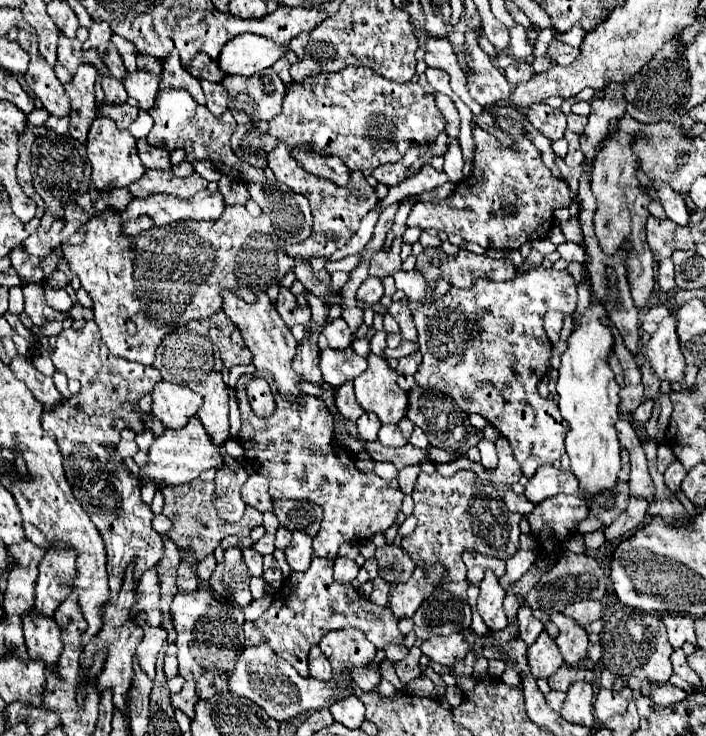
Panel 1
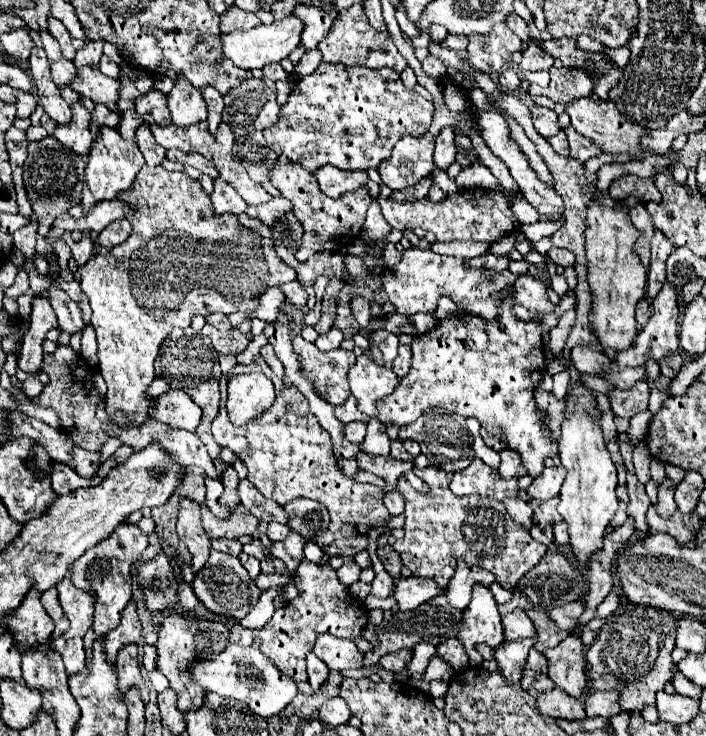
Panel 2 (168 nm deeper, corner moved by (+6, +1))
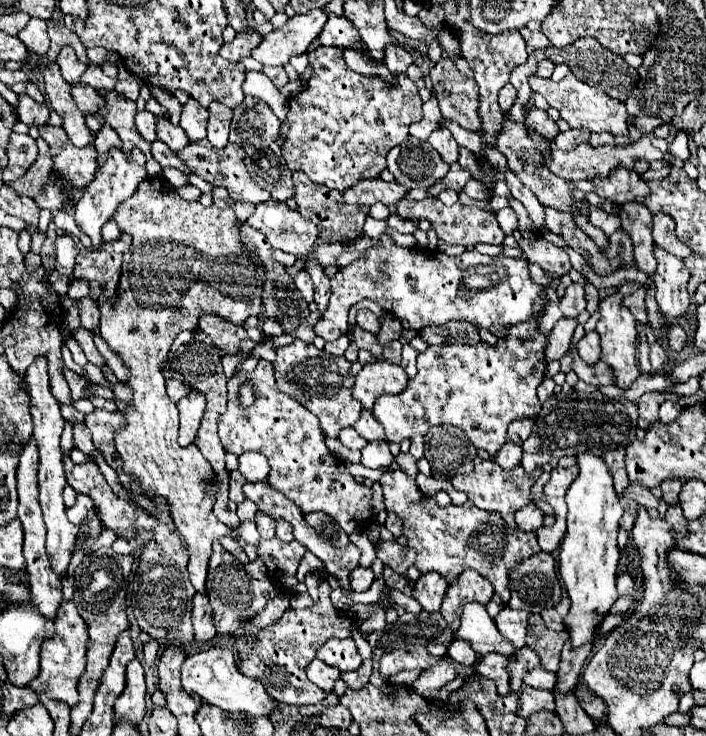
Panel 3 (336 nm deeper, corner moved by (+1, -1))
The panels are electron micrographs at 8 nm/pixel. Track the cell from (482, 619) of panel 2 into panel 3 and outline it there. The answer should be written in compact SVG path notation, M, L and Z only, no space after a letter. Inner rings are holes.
M469 602L465 606L465 612L461 614L461 628L455 636L469 640L473 650L481 656L489 652L511 656L515 652L515 648L499 634L495 620L487 614L487 608L477 602Z

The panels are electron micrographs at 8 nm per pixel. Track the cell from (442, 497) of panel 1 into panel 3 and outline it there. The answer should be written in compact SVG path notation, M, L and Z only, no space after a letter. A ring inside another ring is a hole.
M401 470L387 472L379 484L383 488L387 512L395 512L401 518L403 536L407 538L409 546L417 550L415 566L421 574L433 570L445 576L445 580L451 584L459 578L461 570L473 568L493 584L493 590L503 604L509 602L509 572L521 560L539 552L535 532L511 530L499 514L481 510L471 500L467 500L463 506L439 506L435 498L425 496Z

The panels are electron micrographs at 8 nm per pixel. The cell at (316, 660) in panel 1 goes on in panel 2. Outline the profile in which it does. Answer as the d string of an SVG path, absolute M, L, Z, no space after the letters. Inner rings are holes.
M308 652L306 656L306 666L308 666L308 682L312 686L312 690L318 690L320 684L328 678L328 668L326 664L322 664L322 660L318 660L318 656L314 656L314 652Z

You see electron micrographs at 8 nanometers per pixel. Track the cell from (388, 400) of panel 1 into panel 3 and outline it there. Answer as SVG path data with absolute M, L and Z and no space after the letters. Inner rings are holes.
M379 360L375 364L363 366L355 376L353 398L357 398L367 410L373 408L373 402L383 394L399 394L407 386L407 374L399 364Z

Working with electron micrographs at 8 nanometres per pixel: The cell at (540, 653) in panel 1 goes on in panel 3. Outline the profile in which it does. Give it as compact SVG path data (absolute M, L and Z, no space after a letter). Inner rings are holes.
M485 654L485 656L481 656L481 660L479 660L477 668L475 668L481 676L485 676L485 678L495 682L499 696L509 694L509 674L505 670L509 660L511 658L501 656L501 654Z

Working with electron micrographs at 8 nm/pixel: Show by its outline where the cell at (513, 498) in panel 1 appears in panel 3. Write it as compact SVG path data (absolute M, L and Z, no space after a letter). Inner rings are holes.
M527 504L527 506L523 506L521 510L515 512L515 522L521 530L533 532L533 530L543 526L543 510L537 508L535 504Z

